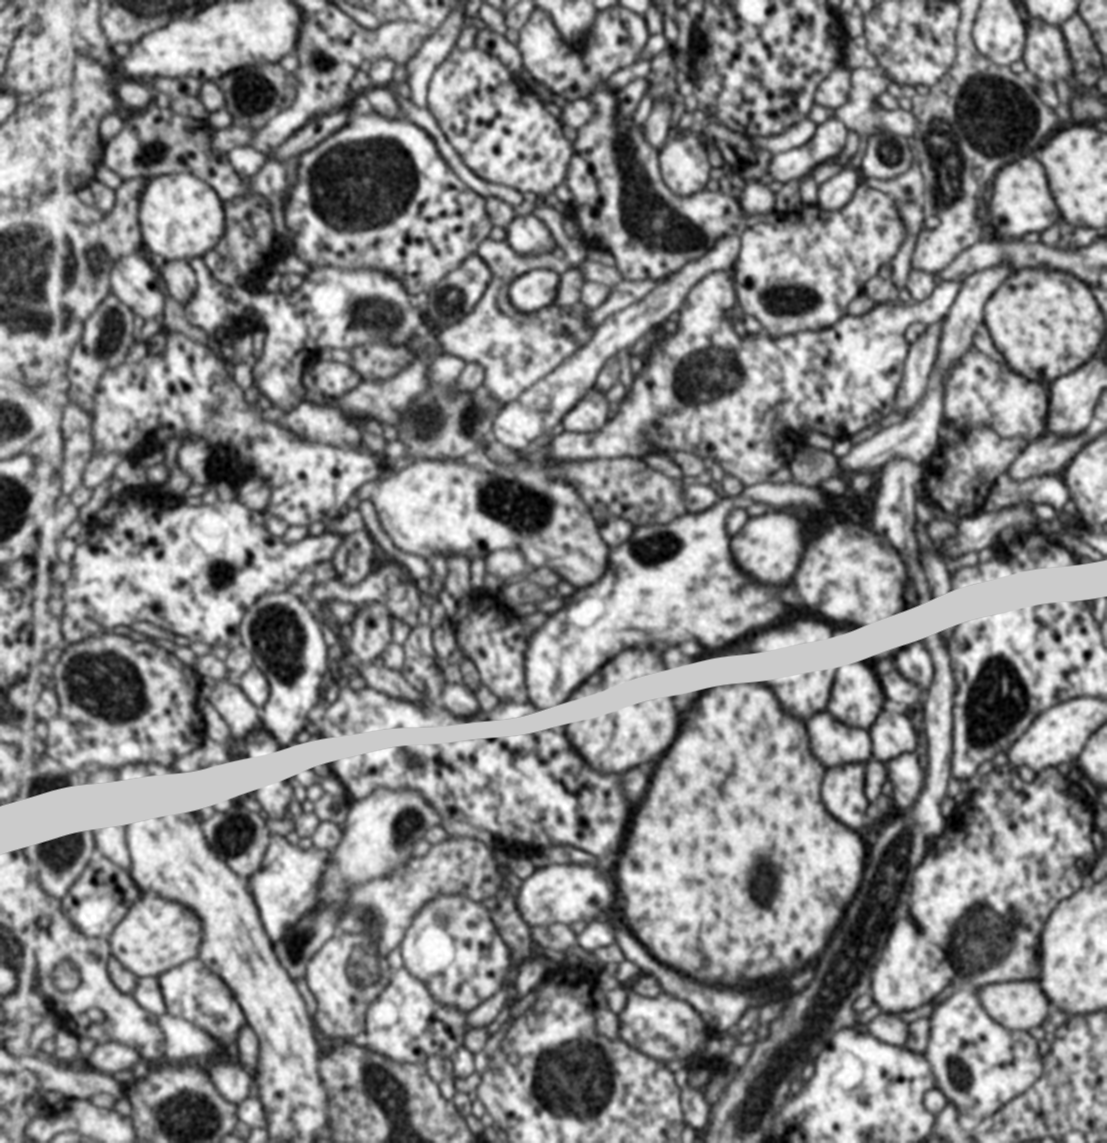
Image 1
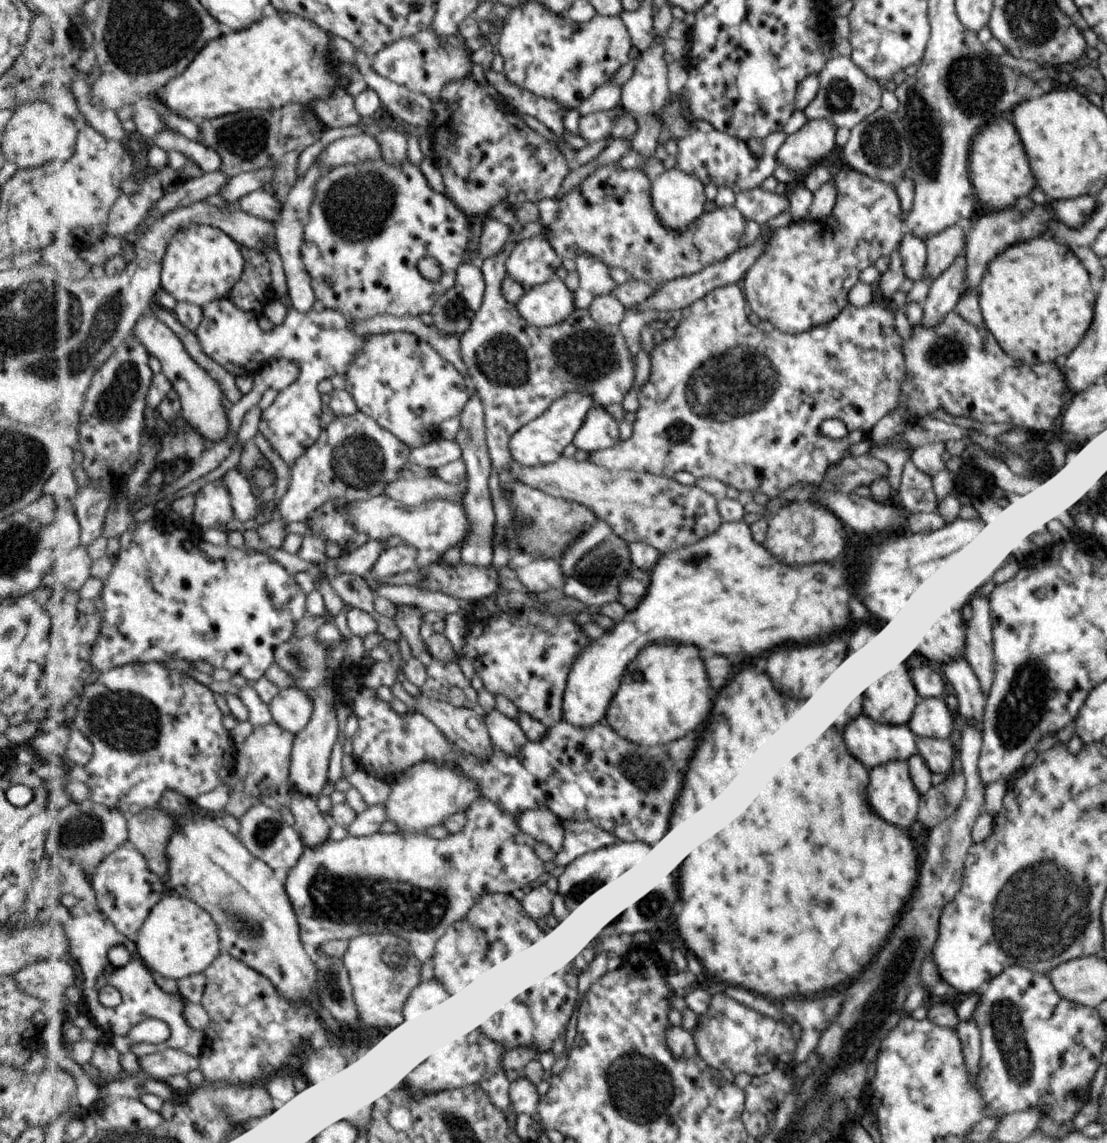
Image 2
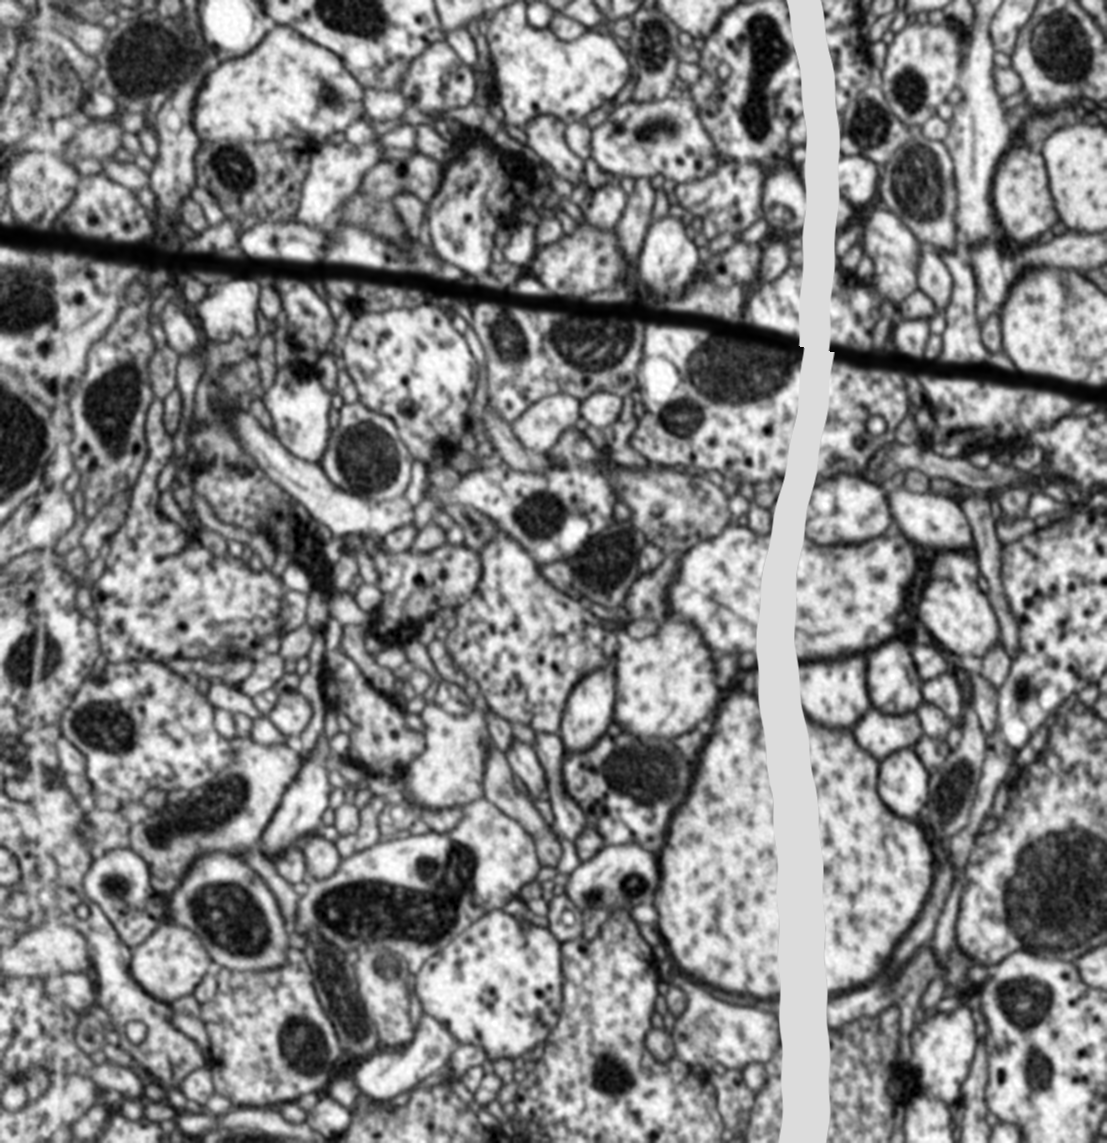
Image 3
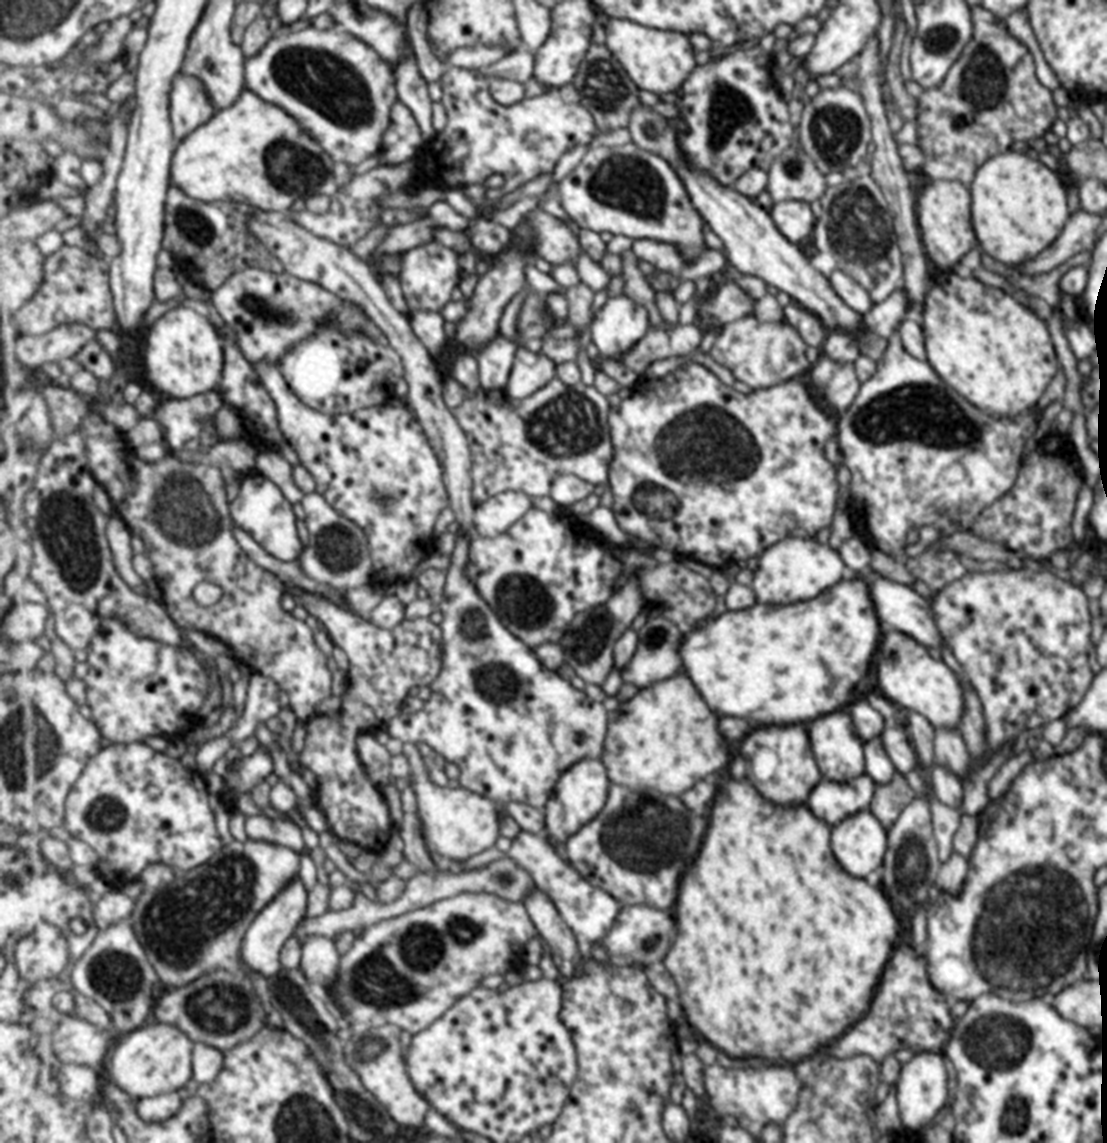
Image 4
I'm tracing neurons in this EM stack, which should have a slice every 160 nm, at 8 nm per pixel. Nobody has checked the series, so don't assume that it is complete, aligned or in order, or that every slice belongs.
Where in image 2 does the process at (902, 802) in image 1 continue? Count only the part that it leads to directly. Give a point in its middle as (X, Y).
(938, 753)

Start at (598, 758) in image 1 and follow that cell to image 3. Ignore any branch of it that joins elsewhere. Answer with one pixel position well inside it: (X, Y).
(665, 686)

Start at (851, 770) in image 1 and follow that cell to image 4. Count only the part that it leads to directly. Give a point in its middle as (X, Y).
(860, 841)

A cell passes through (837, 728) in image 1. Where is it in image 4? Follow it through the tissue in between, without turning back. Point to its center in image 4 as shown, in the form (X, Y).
(833, 801)

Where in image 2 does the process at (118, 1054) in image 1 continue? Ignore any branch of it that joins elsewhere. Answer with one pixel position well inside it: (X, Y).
(162, 1066)

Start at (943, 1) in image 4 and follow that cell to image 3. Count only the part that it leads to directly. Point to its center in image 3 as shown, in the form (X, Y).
(1015, 12)

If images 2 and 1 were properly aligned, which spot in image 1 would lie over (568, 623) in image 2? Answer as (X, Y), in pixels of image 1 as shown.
(548, 612)

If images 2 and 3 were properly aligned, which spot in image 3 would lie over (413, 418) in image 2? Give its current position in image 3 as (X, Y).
(415, 409)

